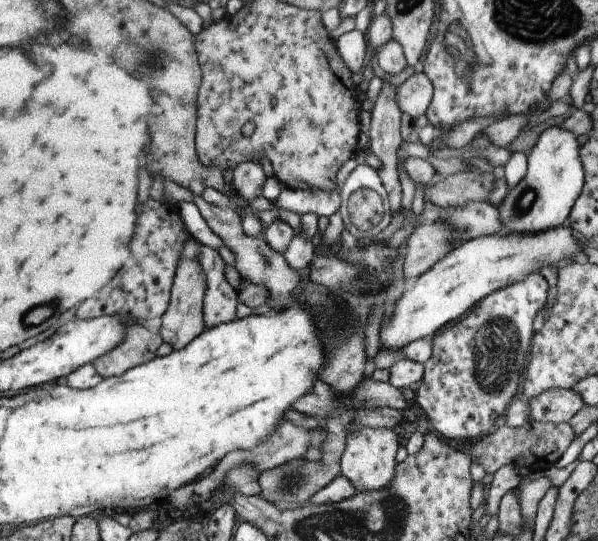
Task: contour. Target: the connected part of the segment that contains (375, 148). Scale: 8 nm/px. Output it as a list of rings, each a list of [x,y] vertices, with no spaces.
[[[388,82],[382,84],[382,90],[380,90],[376,102],[374,102],[374,110],[370,112],[372,120],[370,120],[370,128],[368,128],[370,154],[378,156],[380,162],[382,162],[382,168],[378,170],[378,176],[380,176],[380,180],[382,180],[386,192],[388,192],[388,202],[390,202],[392,214],[400,208],[400,198],[402,198],[400,184],[398,184],[398,166],[396,166],[396,158],[398,158],[396,152],[398,152],[398,148],[402,144],[402,140],[400,140],[400,114],[402,114],[402,110],[400,110],[398,100],[396,100],[396,90],[398,88],[388,84]]]

